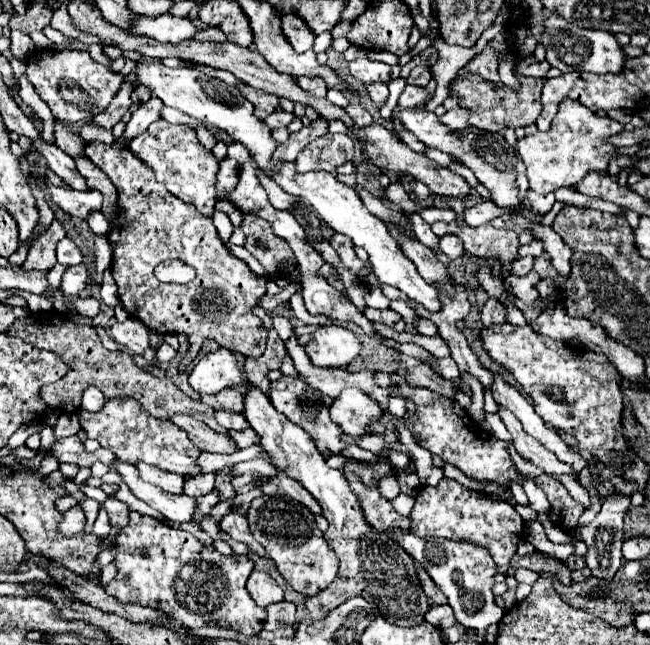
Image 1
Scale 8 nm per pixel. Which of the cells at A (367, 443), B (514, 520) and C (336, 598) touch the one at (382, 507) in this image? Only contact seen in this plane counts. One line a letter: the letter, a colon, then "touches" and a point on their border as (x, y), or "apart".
A: apart
B: touches (411, 523)
C: touches (361, 506)

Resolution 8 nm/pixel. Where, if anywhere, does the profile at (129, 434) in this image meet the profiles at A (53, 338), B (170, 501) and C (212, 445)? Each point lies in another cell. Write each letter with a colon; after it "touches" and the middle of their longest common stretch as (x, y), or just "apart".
A: touches (140, 407)
B: touches (123, 461)
C: touches (186, 434)

